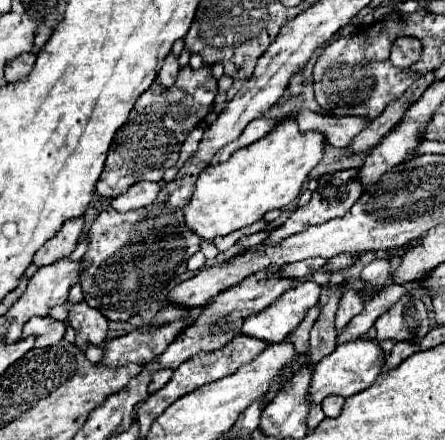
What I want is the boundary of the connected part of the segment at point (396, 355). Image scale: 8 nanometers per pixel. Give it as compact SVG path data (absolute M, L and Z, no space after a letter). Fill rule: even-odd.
M394 343L394 349L390 353L384 355L384 363L386 367L398 367L406 357L410 357L412 353L416 353L414 343Z

